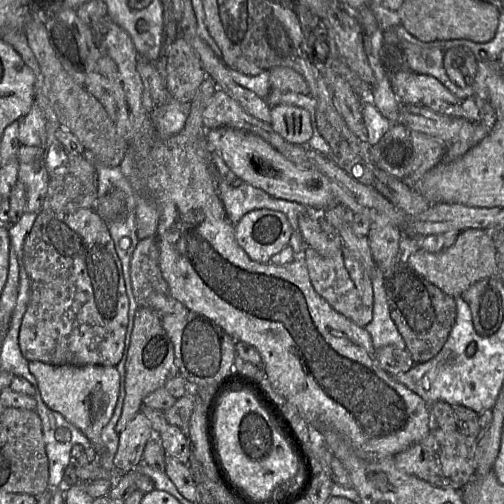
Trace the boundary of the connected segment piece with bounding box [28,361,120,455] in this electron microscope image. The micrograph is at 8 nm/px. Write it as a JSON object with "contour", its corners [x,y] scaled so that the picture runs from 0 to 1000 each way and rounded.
{"contour":[[[58,716],[56,728],[73,756],[89,804],[119,819],[135,837],[155,849],[179,875],[194,903],[210,897],[210,887],[200,871],[200,855],[220,831],[232,802],[238,746],[230,728],[202,724],[109,726],[79,716]]]}

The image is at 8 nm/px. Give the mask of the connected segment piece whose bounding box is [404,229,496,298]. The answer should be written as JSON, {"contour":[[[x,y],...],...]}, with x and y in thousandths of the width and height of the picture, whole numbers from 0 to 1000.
{"contour":[[[952,454],[921,456],[909,462],[905,478],[881,500],[831,496],[802,520],[883,583],[911,589],[942,560],[984,544],[984,496],[972,460]]]}

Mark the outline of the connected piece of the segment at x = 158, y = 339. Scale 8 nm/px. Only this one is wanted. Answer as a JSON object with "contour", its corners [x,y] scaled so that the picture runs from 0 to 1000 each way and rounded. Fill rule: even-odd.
{"contour":[[[274,607],[268,619],[248,734],[248,788],[240,825],[228,843],[232,861],[278,817],[284,792],[294,782],[325,768],[331,754],[353,744],[343,683],[313,625],[294,611]]]}

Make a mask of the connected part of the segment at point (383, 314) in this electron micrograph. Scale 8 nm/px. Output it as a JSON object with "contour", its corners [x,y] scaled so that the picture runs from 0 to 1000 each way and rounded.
{"contour":[[[746,526],[734,552],[740,573],[738,633],[720,651],[732,661],[744,694],[770,685],[802,694],[806,690],[804,679],[774,627],[760,542]]]}

